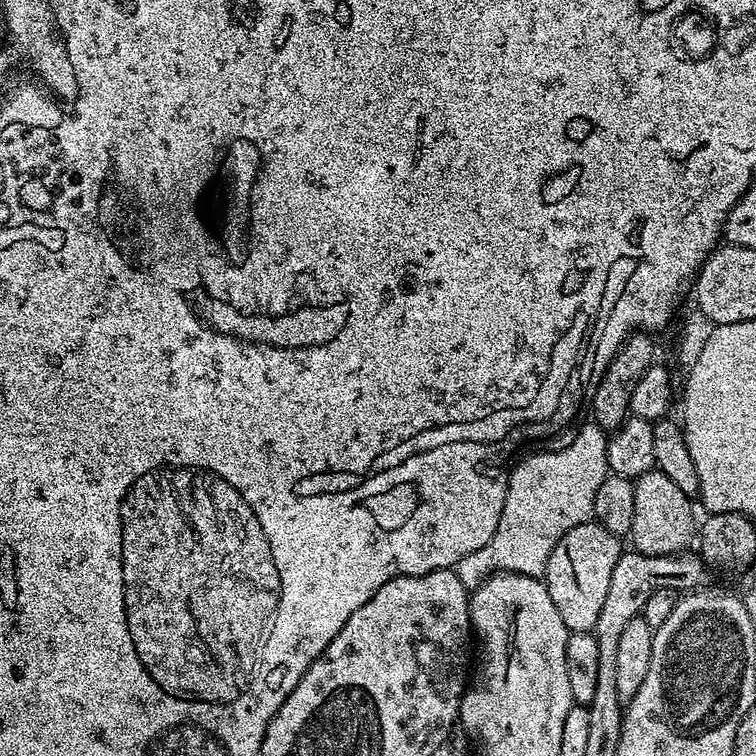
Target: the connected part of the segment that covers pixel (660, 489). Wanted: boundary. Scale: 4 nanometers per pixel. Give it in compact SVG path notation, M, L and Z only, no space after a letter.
M653 470L636 477L634 490L634 526L630 533L631 547L642 554L674 556L689 547L697 539L698 516L692 509L693 501L666 474Z

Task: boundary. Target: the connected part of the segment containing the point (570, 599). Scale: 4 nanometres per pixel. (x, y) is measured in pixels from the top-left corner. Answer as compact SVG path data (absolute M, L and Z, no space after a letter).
M589 522L574 526L570 534L562 534L558 546L554 546L554 554L550 554L542 579L548 585L550 598L554 598L554 606L558 606L558 614L562 614L562 622L569 632L592 632L595 629L614 566L618 566L618 558L622 555L620 544L621 537L610 534L610 530L601 524Z

